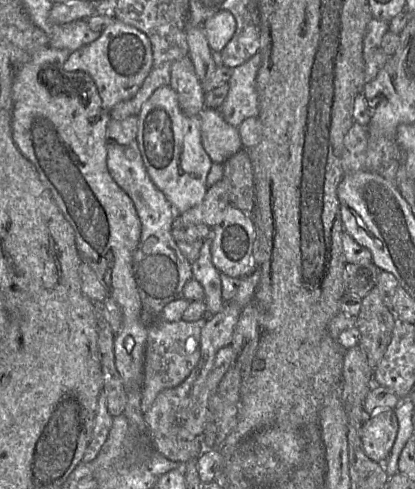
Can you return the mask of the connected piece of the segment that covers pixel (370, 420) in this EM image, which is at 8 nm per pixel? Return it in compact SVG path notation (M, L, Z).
M393 410L378 411L368 416L359 428L364 453L379 464L385 462L395 443L398 429Z

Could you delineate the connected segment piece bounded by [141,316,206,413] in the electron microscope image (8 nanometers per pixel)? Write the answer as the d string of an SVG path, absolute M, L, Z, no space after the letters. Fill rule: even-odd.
M205 318L195 322L155 320L148 325L148 335L144 358L144 379L142 386L141 409L146 412L156 396L164 389L182 383L199 362L201 356L200 338Z

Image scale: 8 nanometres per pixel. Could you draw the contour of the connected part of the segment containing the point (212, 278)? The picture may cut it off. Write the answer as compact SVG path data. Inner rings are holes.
M211 237L203 241L199 257L191 266L193 278L204 288L206 316L217 314L224 308L226 302L222 297L220 272L214 266L211 258Z

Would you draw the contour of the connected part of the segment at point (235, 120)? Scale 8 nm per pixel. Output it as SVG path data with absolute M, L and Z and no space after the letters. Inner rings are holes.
M257 52L249 60L232 69L227 96L220 107L224 121L238 128L247 118L258 117L259 101L256 76L261 65Z

